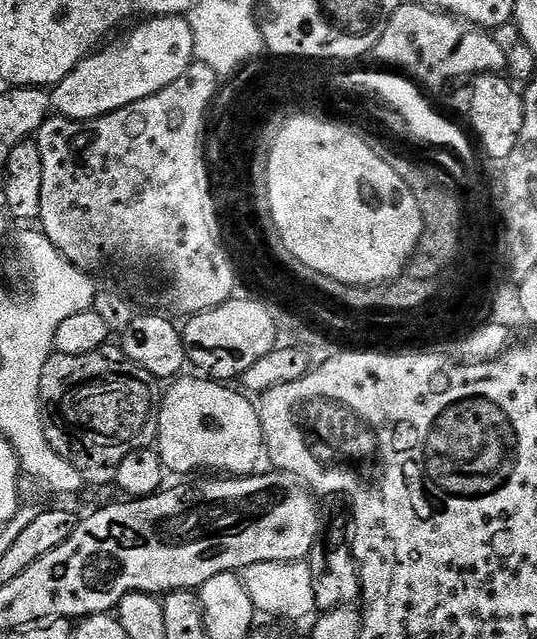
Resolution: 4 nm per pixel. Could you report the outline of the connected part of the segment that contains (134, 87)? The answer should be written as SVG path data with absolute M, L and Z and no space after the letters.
M157 16L139 23L143 24L137 25L116 44L108 43L86 56L57 85L58 111L62 115L76 122L92 120L152 96L185 74L187 67L195 60L190 19L183 16Z

